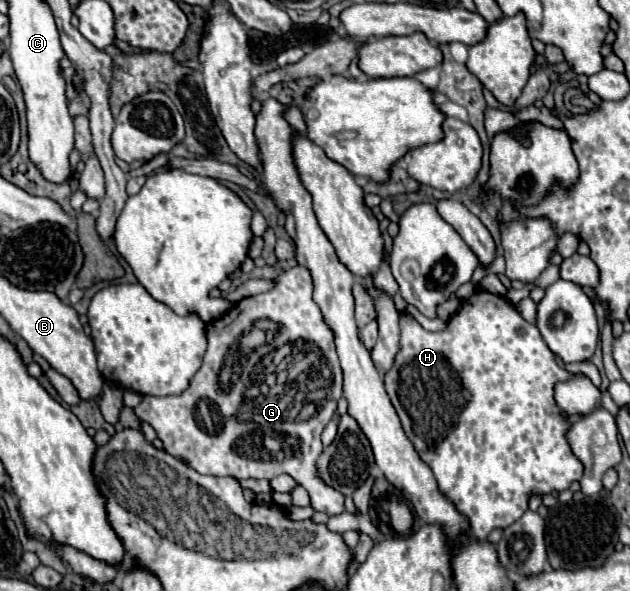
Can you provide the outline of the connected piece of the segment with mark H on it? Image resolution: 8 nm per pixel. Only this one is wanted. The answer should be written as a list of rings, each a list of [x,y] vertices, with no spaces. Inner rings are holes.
[[[476,290],[476,294],[472,294],[468,300],[462,302],[462,308],[448,320],[448,326],[444,332],[428,332],[424,330],[416,320],[412,318],[406,318],[402,316],[400,318],[400,328],[402,328],[402,338],[400,338],[400,352],[396,354],[396,360],[394,360],[394,368],[384,374],[384,384],[386,384],[386,390],[388,390],[388,396],[402,420],[402,426],[404,426],[404,432],[406,436],[412,440],[416,452],[420,454],[420,458],[432,468],[434,476],[436,476],[436,482],[438,482],[438,488],[456,504],[456,508],[470,520],[470,530],[474,532],[474,536],[478,536],[480,540],[484,540],[494,528],[506,528],[510,526],[512,522],[516,522],[526,510],[528,510],[528,496],[530,494],[550,494],[552,490],[556,492],[562,492],[566,488],[570,488],[572,482],[580,480],[582,478],[582,464],[580,460],[572,454],[564,434],[570,426],[570,422],[564,420],[564,412],[558,410],[556,402],[554,402],[554,384],[560,382],[560,380],[568,380],[572,378],[572,374],[562,368],[558,362],[556,362],[556,356],[548,350],[548,346],[544,344],[538,328],[530,322],[526,322],[518,310],[502,296],[496,296],[496,294],[490,294],[486,290]],[[522,328],[524,330],[524,336],[518,336],[516,330]]]

